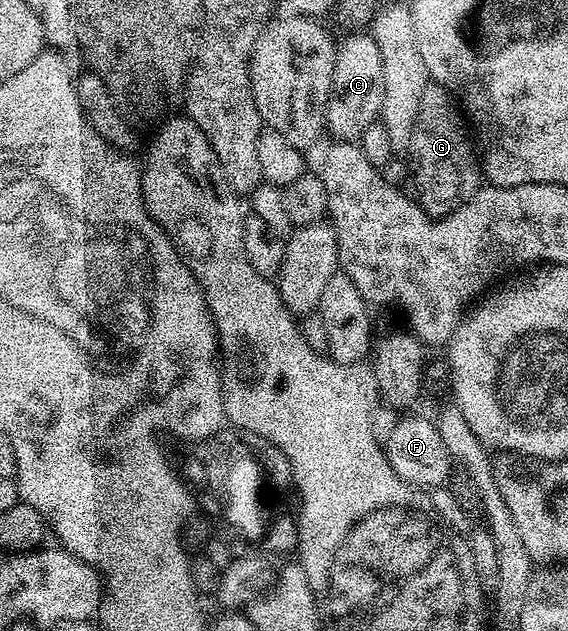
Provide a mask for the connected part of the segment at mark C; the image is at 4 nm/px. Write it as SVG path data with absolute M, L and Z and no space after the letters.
M372 34L353 35L346 41L337 51L337 60L331 69L332 91L329 95L329 101L325 107L325 126L328 134L333 134L332 138L337 141L357 141L360 140L363 129L367 129L367 125L378 122L381 113L381 102L383 101L383 57L379 57L379 45L374 41Z

